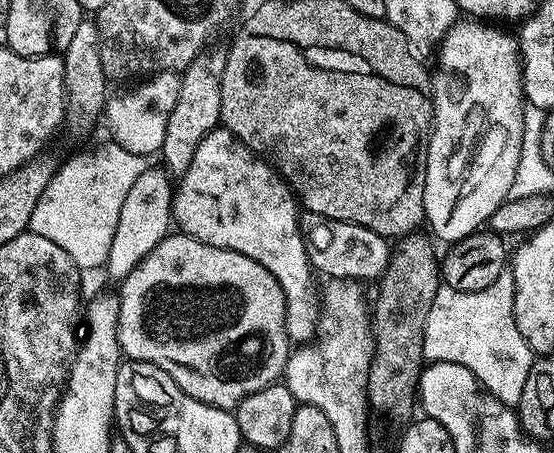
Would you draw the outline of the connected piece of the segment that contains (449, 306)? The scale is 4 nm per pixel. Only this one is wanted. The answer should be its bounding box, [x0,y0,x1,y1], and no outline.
[423,269,533,405]

